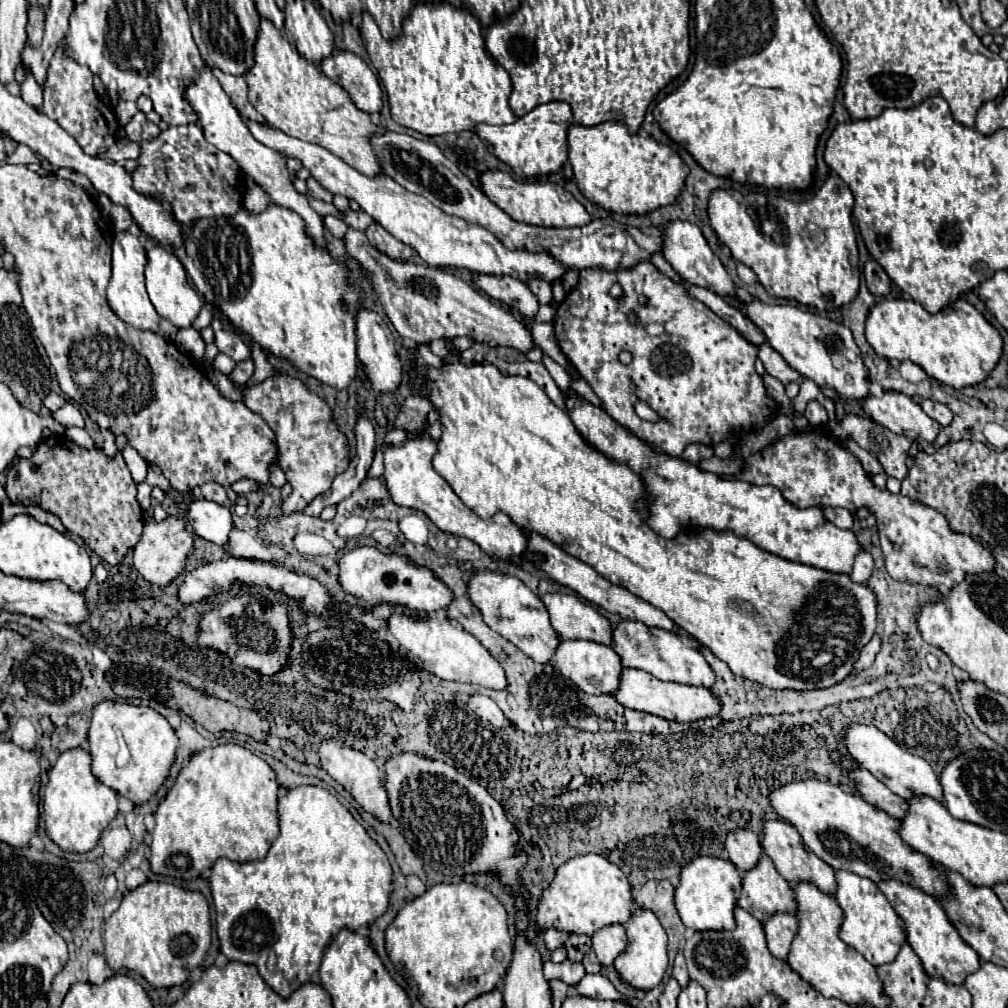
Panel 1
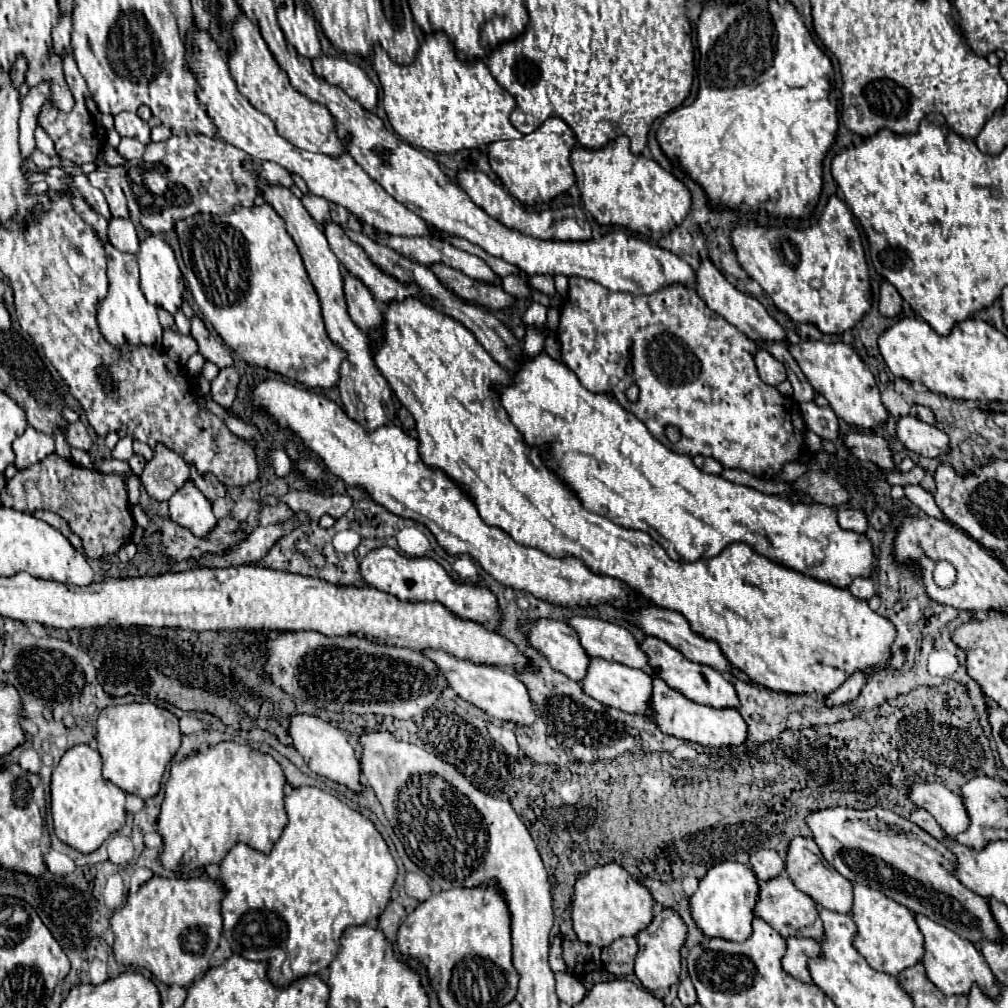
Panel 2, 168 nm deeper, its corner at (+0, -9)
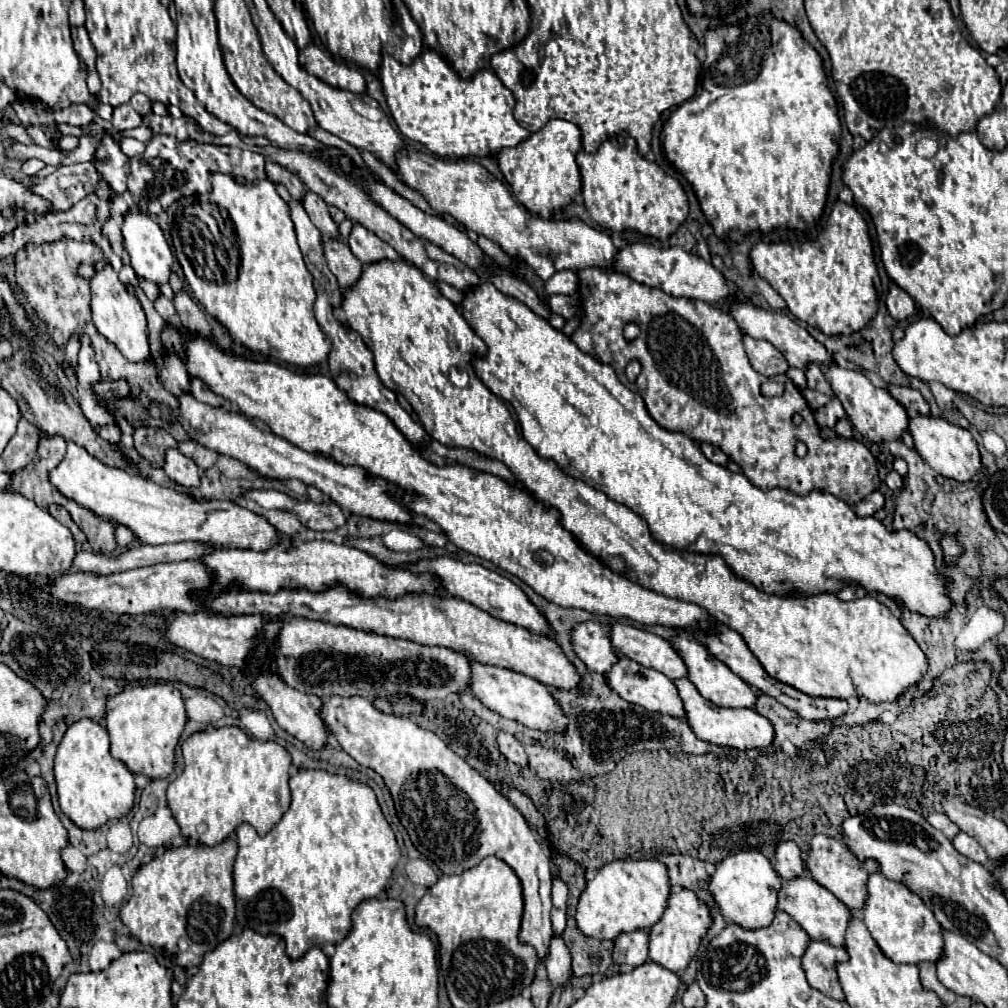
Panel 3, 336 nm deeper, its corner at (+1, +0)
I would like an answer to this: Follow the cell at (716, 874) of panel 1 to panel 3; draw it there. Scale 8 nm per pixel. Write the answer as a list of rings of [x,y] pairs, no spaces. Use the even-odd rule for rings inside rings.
[[[741,851],[725,857],[717,865],[709,889],[715,895],[715,901],[727,921],[741,925],[743,929],[761,929],[767,927],[777,913],[777,893],[781,889],[781,877],[777,875],[777,871],[773,871],[771,861],[759,851]]]

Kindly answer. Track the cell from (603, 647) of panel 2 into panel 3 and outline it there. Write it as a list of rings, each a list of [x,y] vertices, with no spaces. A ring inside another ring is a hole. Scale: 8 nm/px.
[[[625,623],[611,625],[611,641],[621,657],[629,657],[645,667],[653,667],[665,673],[669,679],[687,677],[685,663],[681,663],[681,655],[673,651],[673,645],[645,629],[637,629]]]

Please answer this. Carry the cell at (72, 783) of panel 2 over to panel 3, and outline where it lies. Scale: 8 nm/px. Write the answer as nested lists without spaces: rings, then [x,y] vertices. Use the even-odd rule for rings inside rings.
[[[81,719],[65,731],[55,755],[55,781],[61,811],[83,829],[97,829],[109,819],[119,819],[135,803],[135,775],[111,757],[109,733],[93,719]]]

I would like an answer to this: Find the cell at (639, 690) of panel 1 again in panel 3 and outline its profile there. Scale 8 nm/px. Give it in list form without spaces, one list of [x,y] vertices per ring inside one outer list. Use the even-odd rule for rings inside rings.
[[[677,679],[675,685],[677,685],[679,695],[685,703],[687,723],[699,739],[721,745],[721,747],[733,747],[733,749],[743,749],[743,751],[745,749],[765,749],[773,743],[773,737],[775,737],[773,725],[769,723],[769,719],[759,715],[755,709],[717,707],[715,703],[703,699],[701,693],[697,691],[697,687],[693,687],[693,683],[689,683],[689,679]]]

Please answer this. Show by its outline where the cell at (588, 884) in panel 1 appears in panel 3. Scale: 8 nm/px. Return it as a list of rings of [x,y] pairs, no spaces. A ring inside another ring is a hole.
[[[617,859],[599,869],[595,879],[587,883],[579,905],[577,923],[579,929],[595,939],[615,939],[621,933],[633,933],[651,929],[665,913],[667,899],[671,893],[669,869],[657,859]]]

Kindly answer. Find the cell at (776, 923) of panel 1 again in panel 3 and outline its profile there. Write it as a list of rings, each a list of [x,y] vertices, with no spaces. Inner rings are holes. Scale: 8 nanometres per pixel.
[[[811,941],[801,961],[809,985],[819,989],[823,995],[829,995],[831,999],[843,1001],[845,993],[841,991],[841,983],[837,979],[837,963],[845,963],[845,959],[849,959],[849,955],[843,947]]]

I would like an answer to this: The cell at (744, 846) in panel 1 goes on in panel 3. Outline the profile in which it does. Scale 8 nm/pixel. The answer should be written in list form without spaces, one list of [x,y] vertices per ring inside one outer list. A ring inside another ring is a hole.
[[[785,841],[777,847],[777,859],[773,861],[773,867],[785,883],[801,877],[807,871],[805,859],[801,857],[801,849],[793,841]]]

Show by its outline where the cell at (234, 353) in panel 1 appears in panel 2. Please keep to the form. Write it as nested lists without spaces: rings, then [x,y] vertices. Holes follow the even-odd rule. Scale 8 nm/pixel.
[[[198,316],[192,318],[192,336],[194,336],[194,340],[198,342],[198,348],[200,348],[198,352],[200,352],[206,360],[214,362],[218,368],[234,366],[234,360],[232,360],[232,356],[230,356],[228,346],[222,342],[222,338],[220,338],[218,334],[210,332],[210,330],[206,328],[206,324],[204,324]]]

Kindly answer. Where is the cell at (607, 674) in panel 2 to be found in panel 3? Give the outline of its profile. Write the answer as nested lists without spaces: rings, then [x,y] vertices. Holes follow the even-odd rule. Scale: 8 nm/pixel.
[[[621,657],[619,663],[615,663],[613,669],[607,673],[607,681],[609,681],[609,687],[613,691],[617,691],[629,703],[641,705],[647,711],[655,711],[655,713],[661,713],[661,715],[671,715],[671,717],[677,717],[677,719],[685,719],[685,707],[681,703],[681,697],[677,695],[677,687],[673,687],[673,681],[669,677],[665,677],[663,673],[659,673],[657,669],[649,669],[649,667],[639,665],[633,659]]]

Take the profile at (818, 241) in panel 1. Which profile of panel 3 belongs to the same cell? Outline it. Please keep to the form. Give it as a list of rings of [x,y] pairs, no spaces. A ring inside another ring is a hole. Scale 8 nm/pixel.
[[[837,201],[833,205],[827,227],[815,241],[801,245],[801,251],[793,249],[789,243],[757,243],[751,251],[751,261],[757,275],[763,277],[785,299],[789,311],[799,321],[805,321],[825,335],[851,335],[865,327],[873,319],[873,315],[877,315],[877,289],[881,287],[881,279],[873,259],[873,243],[867,223],[853,205]]]

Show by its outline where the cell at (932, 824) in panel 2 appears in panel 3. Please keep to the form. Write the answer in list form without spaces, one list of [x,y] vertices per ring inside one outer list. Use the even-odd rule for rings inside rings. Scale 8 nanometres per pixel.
[[[931,813],[931,815],[927,817],[927,821],[929,821],[935,829],[939,829],[947,839],[953,839],[953,837],[959,833],[959,827],[957,827],[947,815],[943,815],[943,813]]]

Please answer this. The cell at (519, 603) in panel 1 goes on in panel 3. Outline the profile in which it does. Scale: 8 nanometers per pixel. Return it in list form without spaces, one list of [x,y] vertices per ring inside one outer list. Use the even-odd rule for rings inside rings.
[[[585,621],[573,629],[571,637],[575,653],[591,671],[609,673],[613,663],[617,663],[619,655],[617,651],[613,651],[609,639],[609,625]]]

